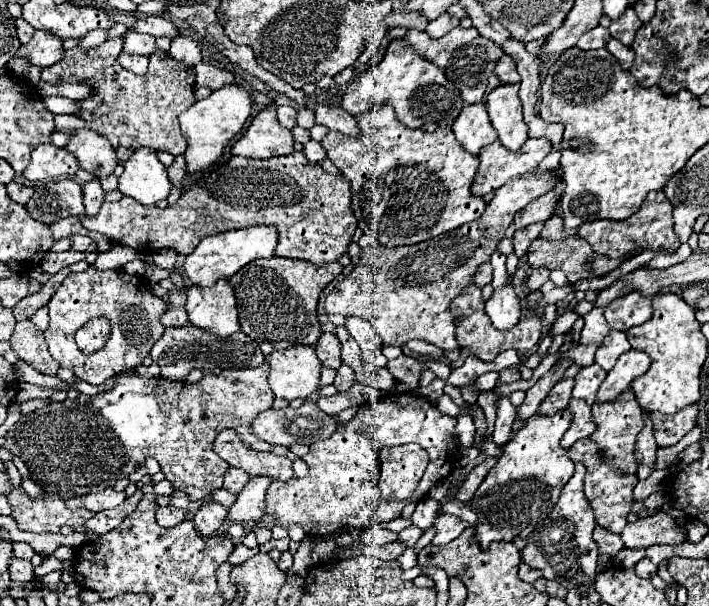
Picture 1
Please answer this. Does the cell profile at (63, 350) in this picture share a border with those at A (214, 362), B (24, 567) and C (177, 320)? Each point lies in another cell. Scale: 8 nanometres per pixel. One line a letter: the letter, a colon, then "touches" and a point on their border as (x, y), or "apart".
A: touches (156, 340)
B: apart
C: touches (161, 316)

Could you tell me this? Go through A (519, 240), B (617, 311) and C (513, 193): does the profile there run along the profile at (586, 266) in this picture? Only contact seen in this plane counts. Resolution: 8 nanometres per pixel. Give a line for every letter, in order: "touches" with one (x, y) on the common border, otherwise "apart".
A: touches (531, 244)
B: apart
C: apart

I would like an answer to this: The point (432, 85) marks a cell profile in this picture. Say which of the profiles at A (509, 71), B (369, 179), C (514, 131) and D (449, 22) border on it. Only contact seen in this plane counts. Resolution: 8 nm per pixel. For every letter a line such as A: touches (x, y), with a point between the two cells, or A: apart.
A: apart
B: touches (401, 122)
C: apart
D: apart

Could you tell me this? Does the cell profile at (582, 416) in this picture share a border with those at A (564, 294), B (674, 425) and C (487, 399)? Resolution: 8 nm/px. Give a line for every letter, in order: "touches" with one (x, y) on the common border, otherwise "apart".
A: apart
B: apart
C: apart

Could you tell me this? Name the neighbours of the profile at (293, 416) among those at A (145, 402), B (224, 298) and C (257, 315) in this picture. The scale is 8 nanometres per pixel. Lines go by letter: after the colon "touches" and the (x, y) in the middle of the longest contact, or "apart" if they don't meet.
A: touches (253, 432)
B: apart
C: apart

